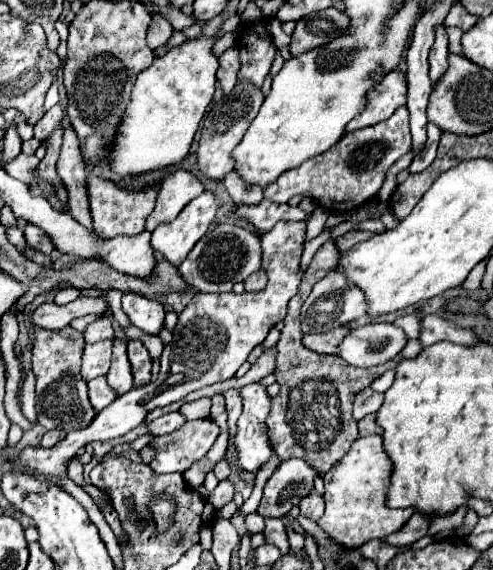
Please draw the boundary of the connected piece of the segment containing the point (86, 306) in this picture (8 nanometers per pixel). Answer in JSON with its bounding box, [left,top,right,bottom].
[33,296,107,330]

